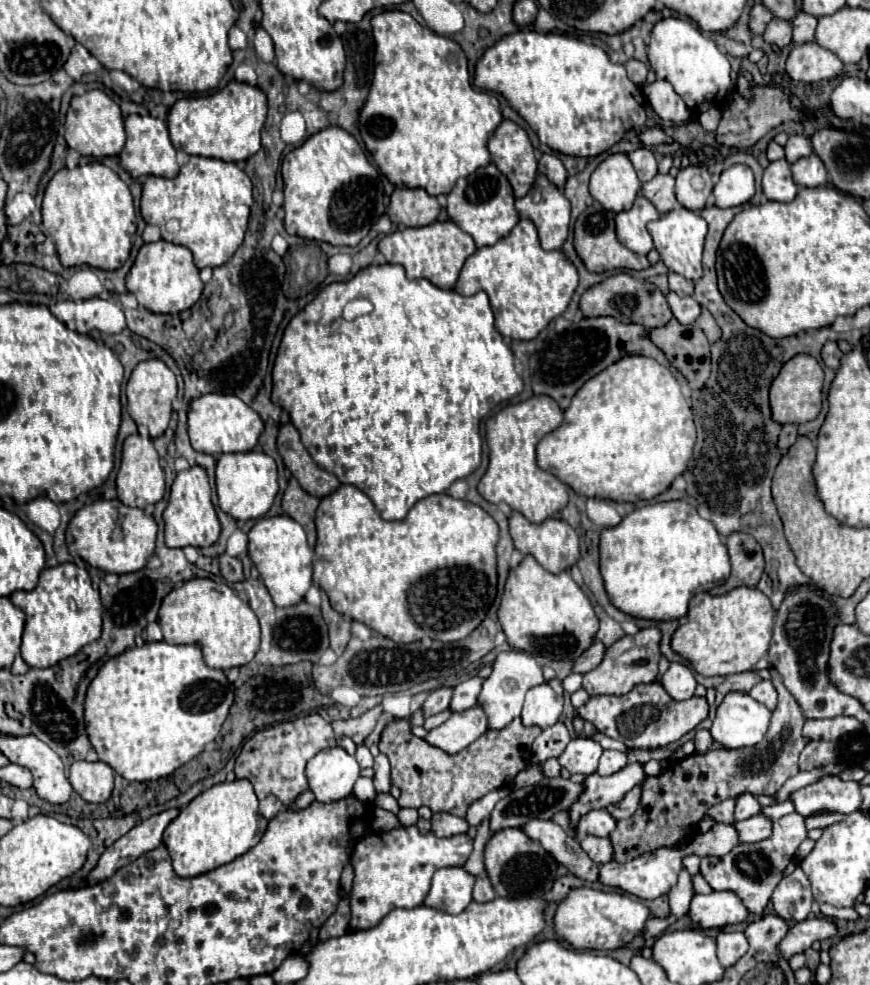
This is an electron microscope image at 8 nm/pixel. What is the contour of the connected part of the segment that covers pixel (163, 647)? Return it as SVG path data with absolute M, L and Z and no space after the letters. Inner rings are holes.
M151 642L151 644L129 648L123 654L107 660L103 664L103 668L99 670L99 674L95 676L95 680L89 684L87 698L85 698L85 726L87 726L89 742L95 748L99 760L105 762L105 764L109 764L125 780L143 782L143 780L165 778L165 776L173 774L179 766L183 766L185 762L189 762L197 754L201 754L203 748L205 748L205 744L213 742L217 738L217 734L219 734L219 730L221 730L221 726L223 726L223 722L225 722L225 718L229 714L229 708L233 704L233 694L227 694L227 692L229 692L229 680L227 680L225 672L223 670L215 670L215 668L207 668L207 664L203 662L199 646L173 646L173 644L167 644L167 642Z

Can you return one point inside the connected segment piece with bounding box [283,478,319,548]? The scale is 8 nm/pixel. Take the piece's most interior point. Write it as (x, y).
(301, 506)

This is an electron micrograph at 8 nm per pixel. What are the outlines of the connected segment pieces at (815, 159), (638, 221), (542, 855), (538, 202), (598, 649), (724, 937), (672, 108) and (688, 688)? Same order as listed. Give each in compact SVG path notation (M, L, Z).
M817 154L799 158L791 166L791 172L793 172L793 180L797 186L815 188L815 186L827 184L827 170L825 170L825 164L821 164L821 158Z
M639 196L631 210L617 214L617 240L631 252L647 254L653 248L653 240L645 228L651 220L659 220L659 212L647 198Z
M505 828L495 832L485 844L485 872L497 892L503 898L523 898L533 896L539 898L551 888L557 878L557 862L551 854L547 854L539 842L527 838L521 828Z
M537 176L527 196L515 200L521 218L531 218L537 226L545 250L561 250L569 236L569 200L545 176Z
M595 640L593 642L593 646L581 656L581 658L577 658L575 660L575 666L573 666L573 670L575 672L581 672L581 674L585 674L585 672L589 672L589 670L593 670L595 666L599 666L601 664L601 660L603 660L603 656L605 656L605 646L603 646L603 642L599 642L599 640Z
M719 932L717 934L717 954L725 968L733 966L747 952L747 940L743 932Z
M655 80L651 84L645 84L642 92L649 100L649 104L663 120L669 120L673 124L683 124L691 118L689 108L685 102L675 94L673 86L667 80Z
M671 662L669 670L661 676L661 684L669 692L669 696L675 700L691 698L695 692L695 686L697 686L691 670L679 662Z

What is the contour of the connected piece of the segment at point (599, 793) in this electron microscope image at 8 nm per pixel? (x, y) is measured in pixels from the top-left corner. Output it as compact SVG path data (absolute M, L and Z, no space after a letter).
M629 762L625 768L611 776L599 776L591 774L585 780L585 792L581 794L579 802L571 808L571 826L575 828L579 816L597 810L607 808L609 804L617 804L631 788L641 784L645 778L645 770L641 762Z

